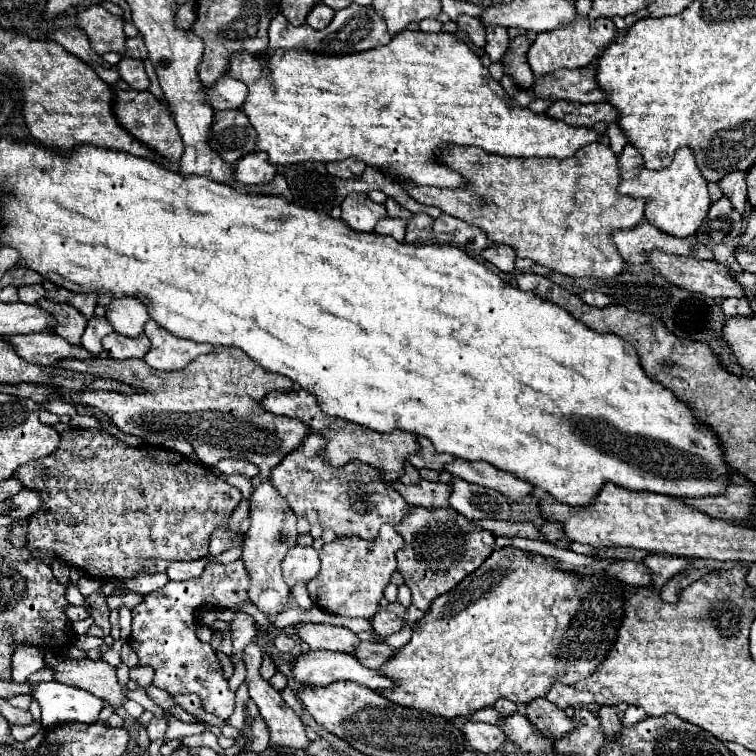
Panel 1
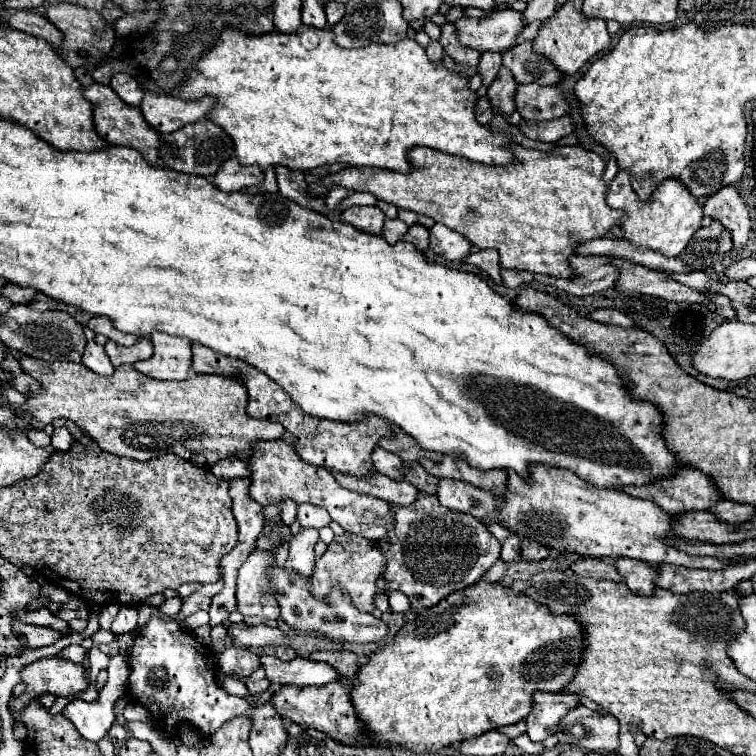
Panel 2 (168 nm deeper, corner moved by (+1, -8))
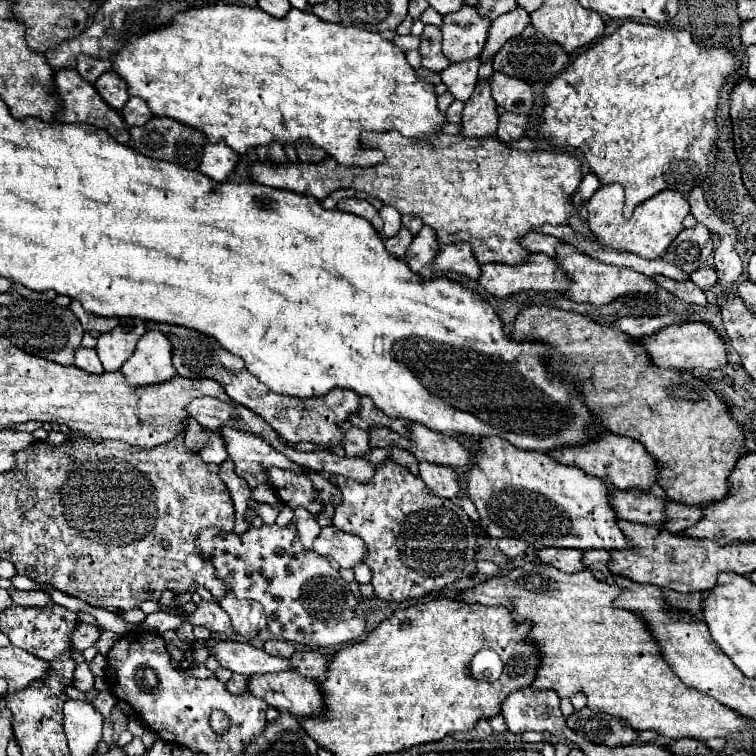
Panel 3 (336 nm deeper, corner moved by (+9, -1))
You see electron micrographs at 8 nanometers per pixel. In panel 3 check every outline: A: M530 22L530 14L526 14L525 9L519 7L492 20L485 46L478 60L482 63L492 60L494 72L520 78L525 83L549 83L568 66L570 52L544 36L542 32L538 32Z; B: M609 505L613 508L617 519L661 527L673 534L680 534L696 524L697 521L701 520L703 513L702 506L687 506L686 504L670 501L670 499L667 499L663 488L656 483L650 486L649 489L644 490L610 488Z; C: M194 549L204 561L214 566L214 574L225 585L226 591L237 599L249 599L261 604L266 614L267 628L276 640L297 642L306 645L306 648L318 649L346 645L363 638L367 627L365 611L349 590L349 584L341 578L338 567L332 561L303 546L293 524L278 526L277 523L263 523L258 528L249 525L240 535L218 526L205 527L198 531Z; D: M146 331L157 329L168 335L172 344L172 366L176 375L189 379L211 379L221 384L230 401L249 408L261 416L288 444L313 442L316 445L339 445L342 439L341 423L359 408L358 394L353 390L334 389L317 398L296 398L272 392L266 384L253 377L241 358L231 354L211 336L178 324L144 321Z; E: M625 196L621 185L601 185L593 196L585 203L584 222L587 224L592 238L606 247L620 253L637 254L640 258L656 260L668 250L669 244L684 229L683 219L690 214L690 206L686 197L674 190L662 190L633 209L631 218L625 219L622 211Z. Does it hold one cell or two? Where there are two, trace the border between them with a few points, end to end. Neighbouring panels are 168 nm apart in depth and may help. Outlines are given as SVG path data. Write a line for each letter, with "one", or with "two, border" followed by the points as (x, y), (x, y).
A: two, border (529, 22), (519, 33), (513, 35), (496, 52), (492, 59)
B: two, border (670, 501), (664, 506), (664, 521), (661, 526)
C: one
D: one
E: one

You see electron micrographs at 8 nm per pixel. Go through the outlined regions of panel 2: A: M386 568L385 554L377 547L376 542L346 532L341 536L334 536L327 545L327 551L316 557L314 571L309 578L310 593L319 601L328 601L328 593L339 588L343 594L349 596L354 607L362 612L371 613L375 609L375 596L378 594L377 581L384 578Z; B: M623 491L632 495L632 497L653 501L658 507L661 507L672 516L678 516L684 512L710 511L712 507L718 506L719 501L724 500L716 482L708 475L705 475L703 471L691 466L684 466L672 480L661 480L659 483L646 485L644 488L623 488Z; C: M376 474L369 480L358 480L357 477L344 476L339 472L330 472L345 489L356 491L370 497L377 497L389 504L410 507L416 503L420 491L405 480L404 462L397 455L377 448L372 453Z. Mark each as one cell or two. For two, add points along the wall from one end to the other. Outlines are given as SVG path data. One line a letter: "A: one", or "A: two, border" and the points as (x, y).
A: one
B: one
C: two, border (376, 472), (380, 472), (395, 480), (404, 480)

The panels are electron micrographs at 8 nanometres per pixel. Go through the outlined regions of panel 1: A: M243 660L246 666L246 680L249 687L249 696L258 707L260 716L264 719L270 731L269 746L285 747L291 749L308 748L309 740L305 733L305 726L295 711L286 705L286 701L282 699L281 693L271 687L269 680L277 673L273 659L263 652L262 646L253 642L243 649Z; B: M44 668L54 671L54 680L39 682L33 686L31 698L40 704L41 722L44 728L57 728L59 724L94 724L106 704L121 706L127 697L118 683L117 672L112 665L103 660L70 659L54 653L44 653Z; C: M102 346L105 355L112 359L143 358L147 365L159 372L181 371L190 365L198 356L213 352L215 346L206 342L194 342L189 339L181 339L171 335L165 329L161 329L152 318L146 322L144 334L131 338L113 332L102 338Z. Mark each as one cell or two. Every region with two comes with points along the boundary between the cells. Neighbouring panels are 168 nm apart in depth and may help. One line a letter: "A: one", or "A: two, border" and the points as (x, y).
A: two, border (265, 654), (261, 657), (259, 674), (268, 681)
B: two, border (53, 680), (78, 686), (98, 696), (106, 703)
C: two, border (144, 333), (150, 342), (150, 346), (143, 357)

